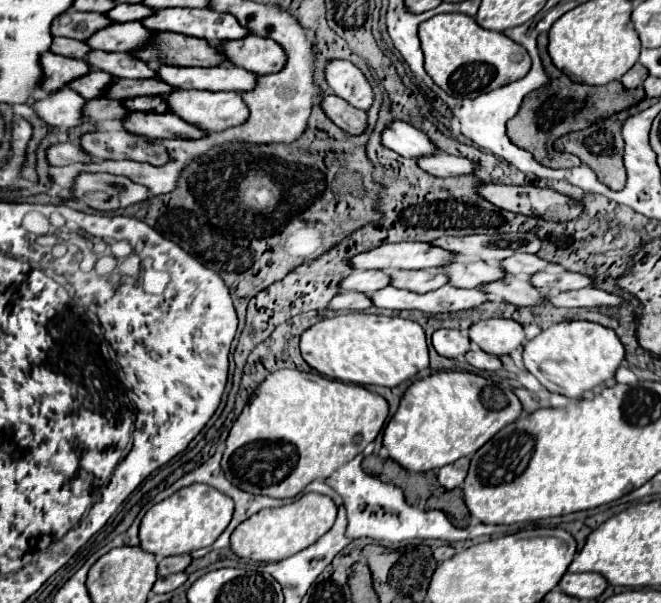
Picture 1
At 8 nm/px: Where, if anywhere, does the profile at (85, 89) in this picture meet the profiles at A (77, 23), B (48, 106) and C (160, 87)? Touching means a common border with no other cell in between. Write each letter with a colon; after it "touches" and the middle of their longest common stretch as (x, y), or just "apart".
A: apart
B: touches (77, 92)
C: touches (106, 88)

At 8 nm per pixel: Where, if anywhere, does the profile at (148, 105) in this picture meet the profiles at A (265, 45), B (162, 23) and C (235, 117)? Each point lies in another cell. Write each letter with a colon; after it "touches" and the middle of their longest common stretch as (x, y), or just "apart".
A: apart
B: apart
C: touches (167, 104)

